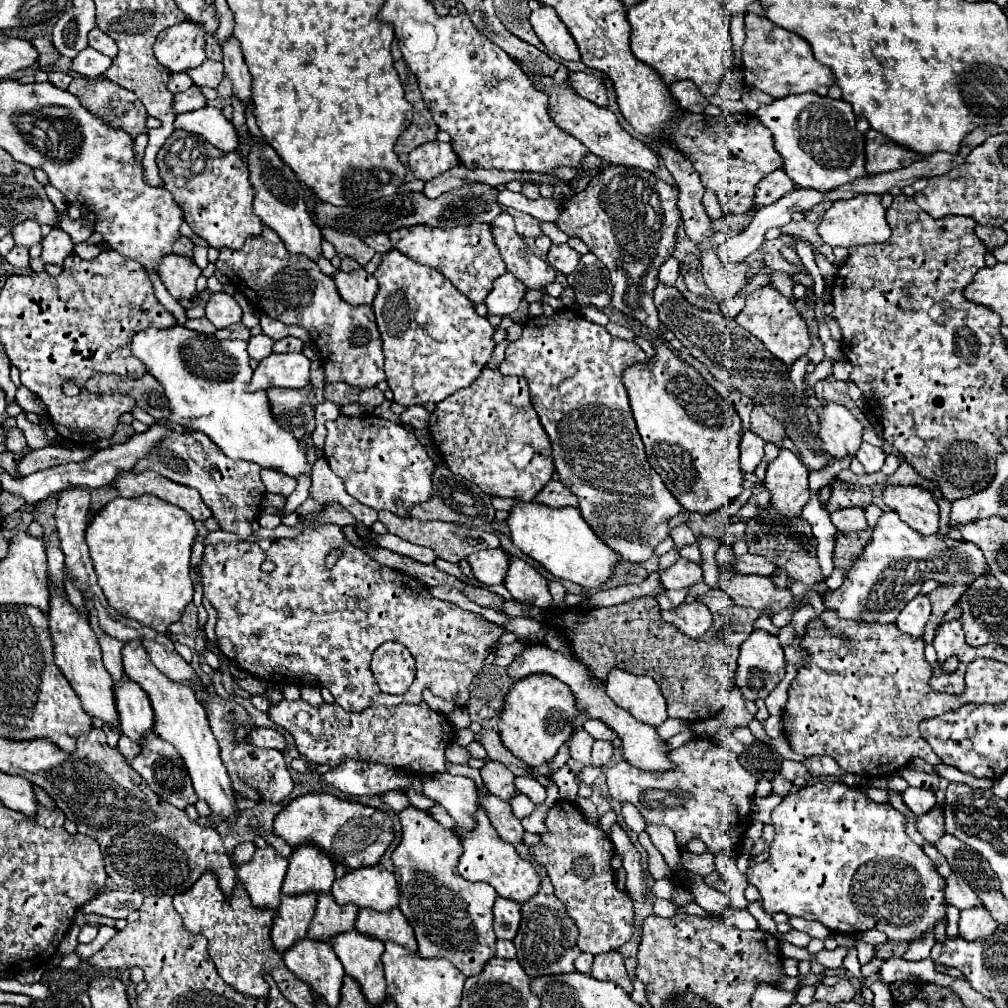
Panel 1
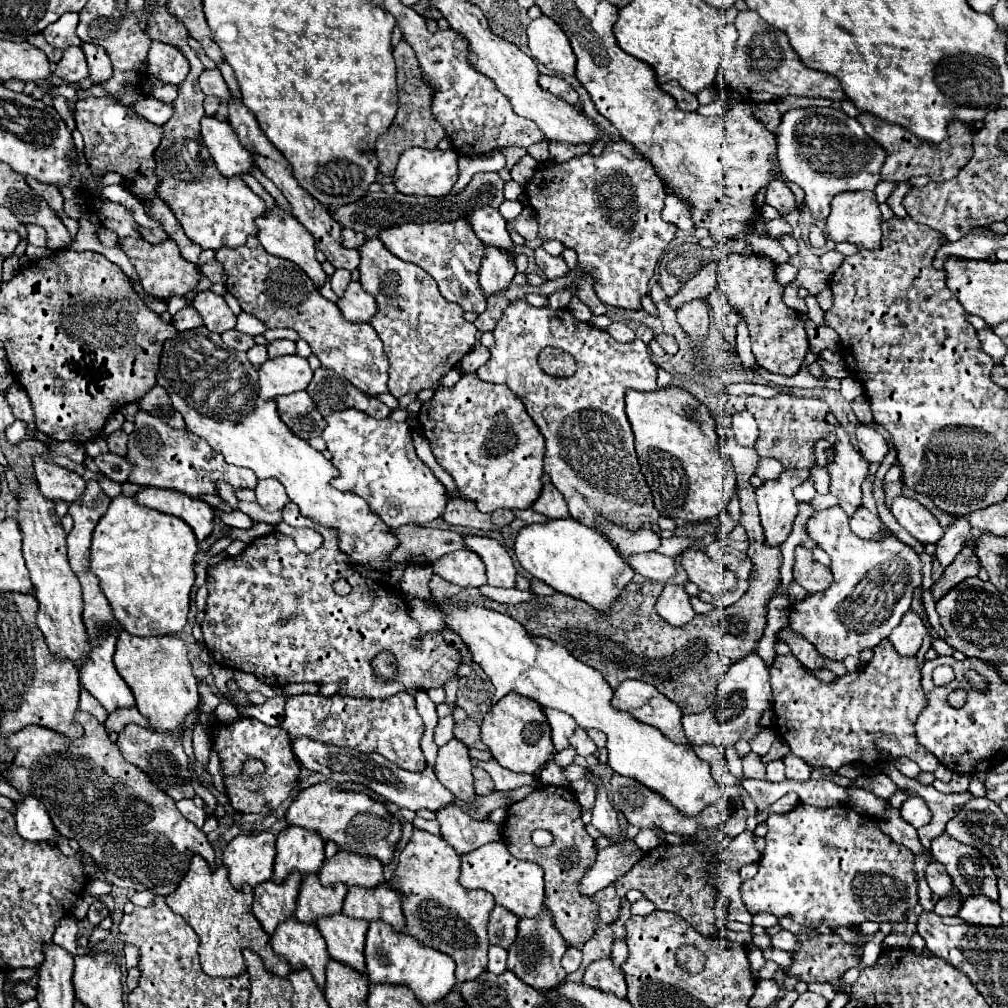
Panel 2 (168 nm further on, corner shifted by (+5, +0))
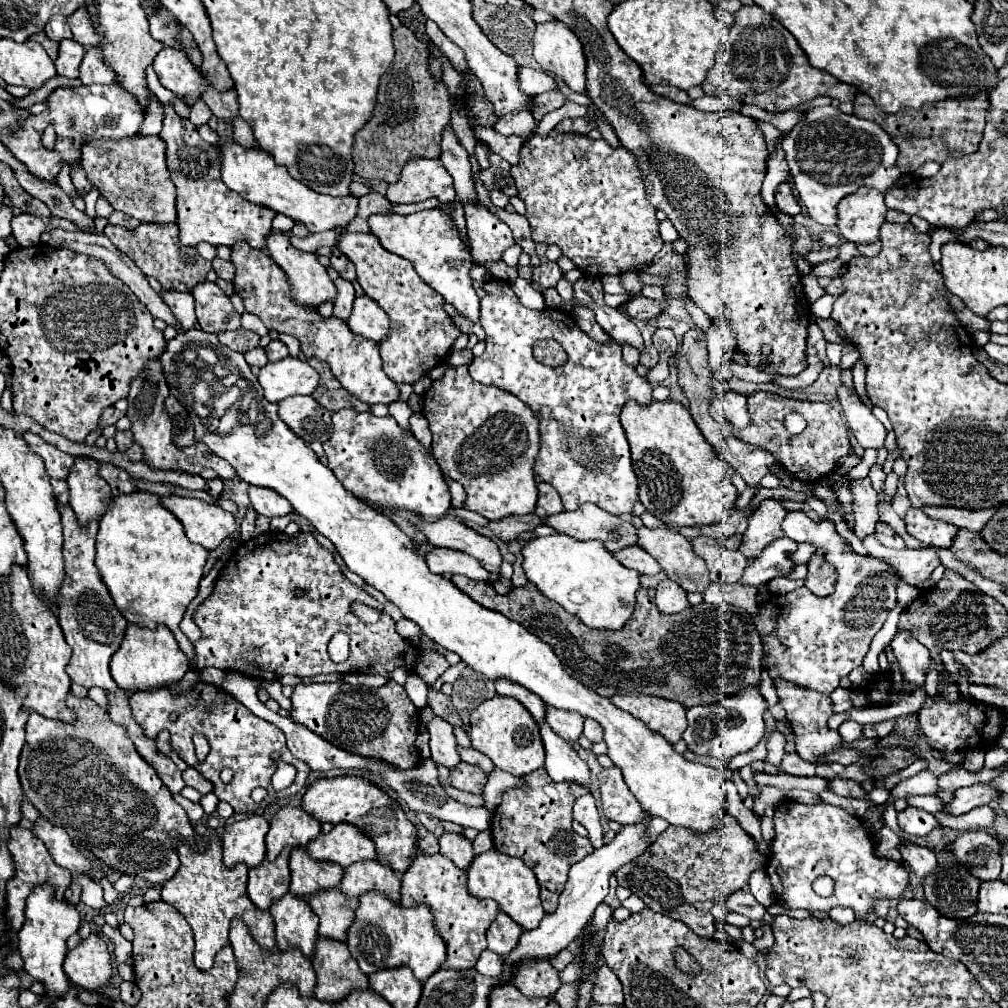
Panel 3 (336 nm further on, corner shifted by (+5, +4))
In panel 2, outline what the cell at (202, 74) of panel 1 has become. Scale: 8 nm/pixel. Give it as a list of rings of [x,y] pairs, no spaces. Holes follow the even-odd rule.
[[[215,68],[215,70],[205,70],[205,72],[199,76],[199,86],[201,86],[201,90],[203,90],[207,96],[215,96],[215,98],[219,98],[219,100],[225,102],[225,104],[227,104],[227,100],[229,100],[229,96],[231,96],[229,90],[227,90],[227,84],[225,84],[221,72],[219,72],[219,68]]]

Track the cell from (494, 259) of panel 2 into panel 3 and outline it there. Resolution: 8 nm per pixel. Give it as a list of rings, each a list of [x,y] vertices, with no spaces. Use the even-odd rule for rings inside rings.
[[[465,204],[465,218],[475,264],[485,266],[491,262],[501,262],[503,252],[515,244],[509,226],[483,204]]]

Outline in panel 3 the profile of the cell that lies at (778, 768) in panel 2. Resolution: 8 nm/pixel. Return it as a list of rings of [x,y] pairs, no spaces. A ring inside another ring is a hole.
[[[773,732],[767,744],[767,762],[779,766],[785,756],[785,736],[781,732]]]

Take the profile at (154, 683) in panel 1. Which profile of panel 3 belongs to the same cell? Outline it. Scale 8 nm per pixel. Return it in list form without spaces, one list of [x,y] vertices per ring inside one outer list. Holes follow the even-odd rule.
[[[129,624],[125,630],[125,638],[119,646],[119,650],[111,658],[111,676],[123,690],[153,690],[153,688],[165,688],[171,682],[179,682],[189,672],[189,660],[181,652],[173,632],[167,626],[161,626],[157,630],[145,630],[139,626]]]

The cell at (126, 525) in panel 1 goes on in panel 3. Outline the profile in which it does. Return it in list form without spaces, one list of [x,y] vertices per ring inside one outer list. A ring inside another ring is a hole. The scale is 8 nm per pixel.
[[[119,494],[99,520],[95,566],[117,610],[139,628],[153,630],[155,624],[165,624],[179,630],[189,602],[197,596],[205,562],[207,550],[187,540],[183,524],[159,504],[157,494]]]

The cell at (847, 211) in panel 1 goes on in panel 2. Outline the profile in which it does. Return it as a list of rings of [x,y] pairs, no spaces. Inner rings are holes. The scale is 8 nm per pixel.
[[[843,192],[833,198],[827,218],[827,236],[835,242],[851,242],[859,248],[877,248],[881,242],[881,210],[873,192]]]

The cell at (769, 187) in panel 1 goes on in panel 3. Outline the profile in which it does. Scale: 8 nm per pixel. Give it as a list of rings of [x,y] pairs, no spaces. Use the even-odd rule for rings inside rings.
[[[785,182],[785,184],[779,184],[777,186],[777,192],[775,192],[775,202],[777,202],[777,208],[789,216],[795,216],[801,212],[801,206],[797,202],[797,198],[793,196],[791,192],[791,186]]]

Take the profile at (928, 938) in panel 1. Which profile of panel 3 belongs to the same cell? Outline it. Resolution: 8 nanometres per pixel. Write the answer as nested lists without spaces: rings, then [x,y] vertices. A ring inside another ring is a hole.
[[[979,782],[979,784],[967,786],[967,788],[955,790],[955,798],[949,804],[945,804],[945,810],[951,816],[959,816],[975,806],[985,806],[991,800],[997,800],[999,796],[1001,796],[1001,790],[997,786],[991,786],[991,782],[989,784]]]

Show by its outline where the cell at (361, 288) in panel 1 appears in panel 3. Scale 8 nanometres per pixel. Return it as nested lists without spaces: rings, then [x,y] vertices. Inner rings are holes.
[[[365,294],[355,298],[347,324],[359,336],[365,336],[375,342],[383,340],[383,336],[389,332],[387,314],[383,312],[383,308],[379,308],[379,304],[375,300],[371,300]]]

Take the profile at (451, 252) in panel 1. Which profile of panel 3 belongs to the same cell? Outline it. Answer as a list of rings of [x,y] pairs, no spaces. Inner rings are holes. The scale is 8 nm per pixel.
[[[441,208],[433,210],[423,210],[415,212],[409,216],[399,216],[399,214],[373,214],[369,216],[369,226],[371,234],[379,238],[385,250],[407,258],[417,274],[433,288],[437,290],[445,302],[453,304],[457,312],[471,322],[479,322],[479,302],[481,298],[477,296],[473,288],[473,278],[469,276],[469,270],[473,268],[471,252],[467,242],[461,238],[457,224],[453,218],[443,212]]]

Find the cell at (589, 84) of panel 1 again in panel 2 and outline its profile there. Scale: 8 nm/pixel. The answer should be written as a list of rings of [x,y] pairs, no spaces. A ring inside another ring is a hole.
[[[541,74],[539,76],[539,84],[543,84],[543,88],[547,88],[547,92],[551,92],[555,96],[561,96],[561,100],[567,100],[569,104],[577,104],[579,102],[577,92],[563,78],[559,78],[559,76]]]

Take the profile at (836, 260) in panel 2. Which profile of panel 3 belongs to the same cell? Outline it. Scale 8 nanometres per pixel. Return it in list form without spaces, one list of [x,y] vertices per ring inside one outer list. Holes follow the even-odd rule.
[[[843,242],[843,244],[839,246],[839,256],[837,256],[837,258],[839,258],[841,262],[849,262],[853,256],[859,256],[855,244],[851,244],[851,242]]]

